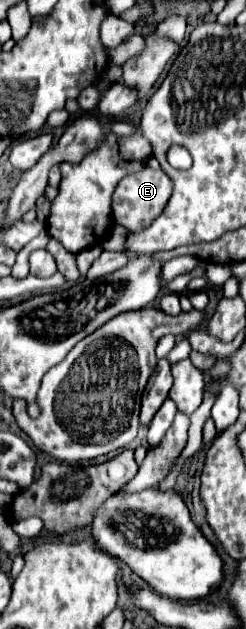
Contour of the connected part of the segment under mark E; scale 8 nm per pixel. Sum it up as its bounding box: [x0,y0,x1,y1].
[112,167,172,231]

